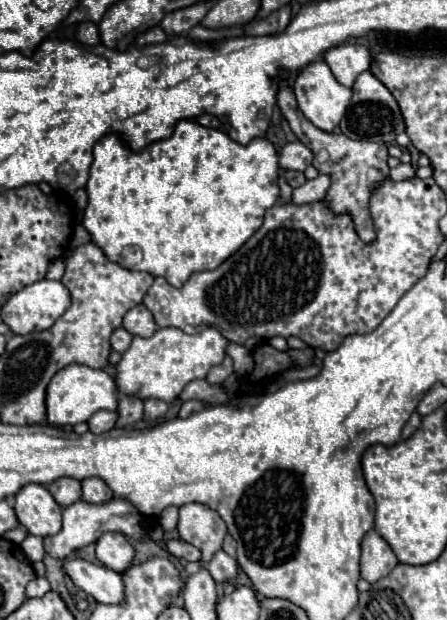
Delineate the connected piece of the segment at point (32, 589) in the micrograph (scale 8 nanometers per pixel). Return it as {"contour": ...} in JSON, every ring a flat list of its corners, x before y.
{"contour":[[35,578,35,580,31,580,31,582,27,584,25,596,27,596,27,598,41,598,41,596,47,594,49,590,51,590,51,588,49,588,47,578]]}

